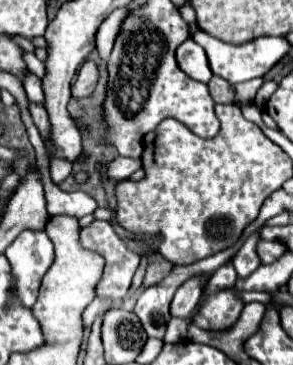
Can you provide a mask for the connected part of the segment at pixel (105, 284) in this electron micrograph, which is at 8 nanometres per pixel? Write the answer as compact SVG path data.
M93 220L89 226L81 228L79 242L83 248L105 258L105 270L95 288L97 298L109 298L117 302L123 300L131 288L131 278L137 270L139 256L129 252L121 244L121 238L115 234L111 224L103 220Z

